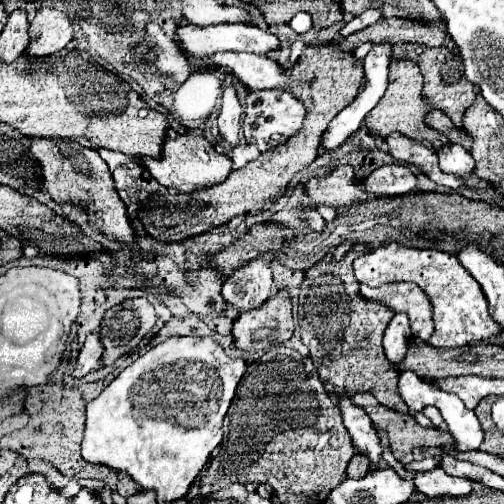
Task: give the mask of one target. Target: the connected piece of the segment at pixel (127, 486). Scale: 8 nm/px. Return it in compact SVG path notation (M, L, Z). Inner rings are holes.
M122 475L122 477L120 477L120 481L118 481L118 493L120 493L120 495L130 497L130 495L134 495L134 493L138 493L138 491L140 491L140 487L132 481L132 477L128 477L128 475Z

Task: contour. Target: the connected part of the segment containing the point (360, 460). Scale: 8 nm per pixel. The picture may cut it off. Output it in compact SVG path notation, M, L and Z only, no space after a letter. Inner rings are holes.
M356 453L348 465L348 477L364 477L370 469L368 457L364 457L364 453Z

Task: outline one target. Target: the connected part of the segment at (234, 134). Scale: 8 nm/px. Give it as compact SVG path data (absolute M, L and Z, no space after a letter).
M226 81L224 91L222 91L222 109L220 109L220 117L218 117L218 127L220 127L222 139L228 141L232 147L238 145L240 113L242 113L242 107L238 103L238 95L236 95L234 83Z

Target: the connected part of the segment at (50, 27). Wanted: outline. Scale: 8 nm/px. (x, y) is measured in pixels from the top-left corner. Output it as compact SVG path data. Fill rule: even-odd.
M40 7L30 25L30 55L52 55L64 49L74 37L74 25L58 7Z

